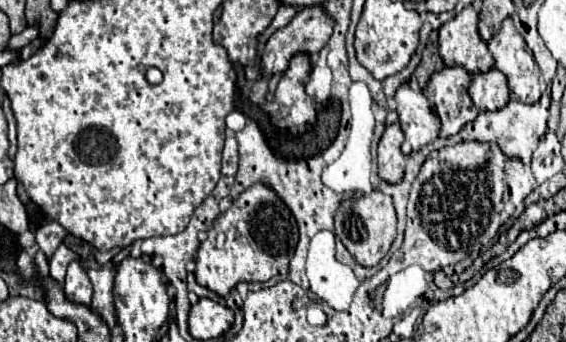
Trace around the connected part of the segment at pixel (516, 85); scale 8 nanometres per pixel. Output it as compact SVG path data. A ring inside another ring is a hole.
M506 18L506 20L502 22L502 28L498 30L498 34L488 42L488 50L492 52L492 56L494 56L494 60L496 60L494 66L496 66L500 72L506 74L510 92L512 92L518 100L522 100L522 102L526 102L526 104L538 102L540 96L542 96L542 92L546 90L546 82L542 80L542 72L540 72L540 68L538 68L538 64L536 64L536 60L534 60L530 48L526 48L526 42L522 40L522 36L518 34L518 30L514 28L512 18Z

